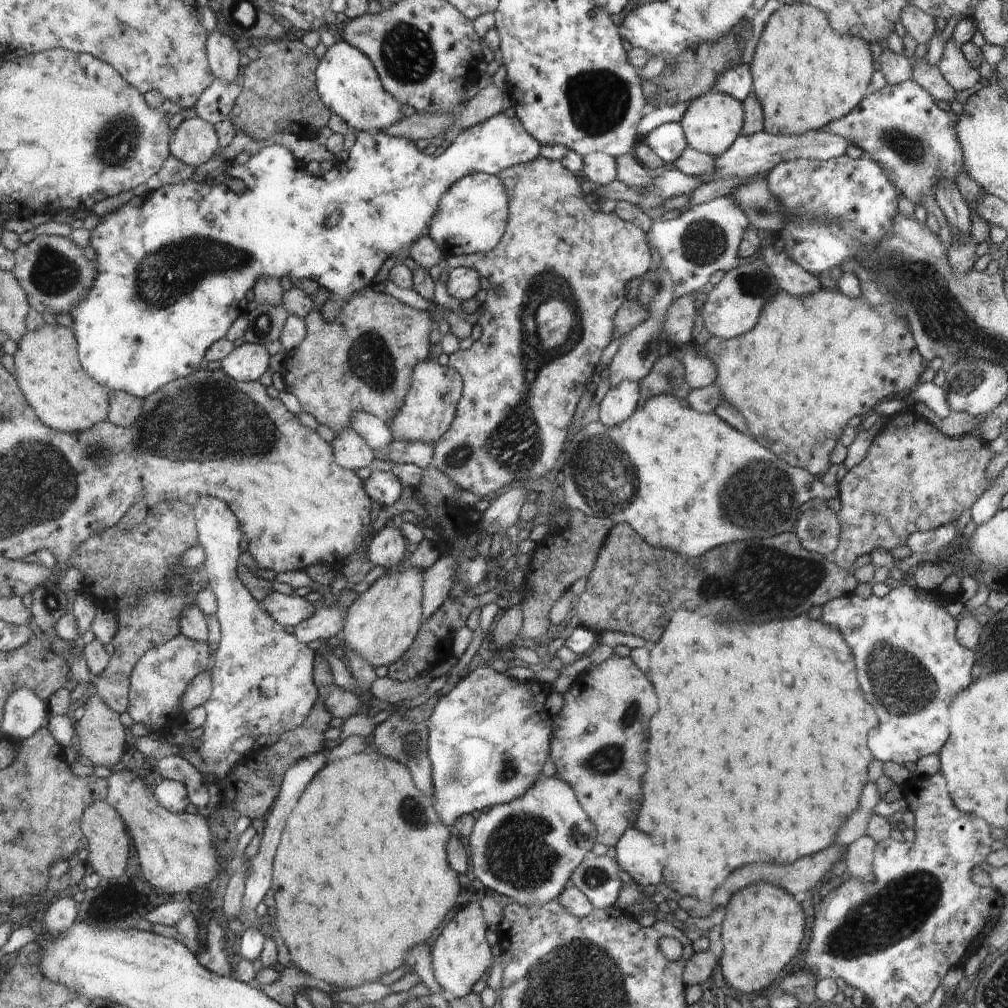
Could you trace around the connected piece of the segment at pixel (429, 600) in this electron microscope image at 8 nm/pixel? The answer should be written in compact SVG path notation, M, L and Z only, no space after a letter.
M454 555L440 558L425 570L423 586L423 618L429 617L448 597L455 582L457 558Z

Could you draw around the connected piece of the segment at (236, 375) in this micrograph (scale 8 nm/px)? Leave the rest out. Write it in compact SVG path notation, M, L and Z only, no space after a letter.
M245 342L221 360L221 368L235 381L255 381L268 370L268 358L264 345Z

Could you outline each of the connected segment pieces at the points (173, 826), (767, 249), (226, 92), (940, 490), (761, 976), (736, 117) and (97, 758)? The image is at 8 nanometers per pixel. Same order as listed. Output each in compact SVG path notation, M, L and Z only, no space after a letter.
M123 769L107 776L107 795L105 801L115 807L123 816L132 838L135 839L136 850L141 856L142 872L144 878L156 888L166 889L171 893L189 896L194 889L203 889L212 882L212 878L218 874L218 854L212 846L210 826L202 818L202 815L194 810L176 813L169 811L167 807L154 798L150 788L144 788L142 780L130 770Z
M774 242L760 249L757 257L760 256L766 260L770 274L779 286L778 290L801 297L822 289L815 275L804 270L784 249L778 252Z
M242 76L232 82L215 77L213 84L195 106L196 116L212 124L222 124L224 120L228 120L241 93L241 80Z
M905 407L888 418L870 443L864 460L841 473L836 484L839 488L836 506L841 522L841 539L829 558L840 568L847 570L859 556L870 554L872 548L880 547L891 552L897 546L906 545L912 533L933 531L956 521L991 485L985 472L994 457L988 441L983 441L972 433L947 437L911 407Z
M752 884L736 892L726 906L721 933L724 954L720 963L728 985L742 994L754 994L768 988L798 952L804 928L802 906L784 888L774 884Z
M717 92L706 93L702 97L695 98L683 114L680 124L683 126L687 144L697 151L720 156L740 137L744 120L743 103L732 95Z
M98 694L92 695L84 702L85 712L80 720L77 720L75 732L78 734L79 745L77 747L80 757L94 767L109 768L116 764L126 748L126 732L122 722L118 720L118 713L100 698Z

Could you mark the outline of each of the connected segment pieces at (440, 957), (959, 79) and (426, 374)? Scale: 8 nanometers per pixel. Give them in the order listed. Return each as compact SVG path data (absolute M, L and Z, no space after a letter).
M478 901L470 902L462 907L452 917L437 937L431 949L431 965L433 975L442 992L448 1000L464 997L472 990L472 985L482 978L482 975L493 962L500 958L493 956L491 946L486 940L486 919Z
M952 38L945 42L945 49L937 67L946 82L956 92L970 90L981 78L978 69L966 60L963 52L956 46Z
M428 359L419 362L413 370L411 388L407 400L394 417L385 420L393 440L416 442L434 445L450 428L454 420L458 401L462 400L463 377L448 365Z

